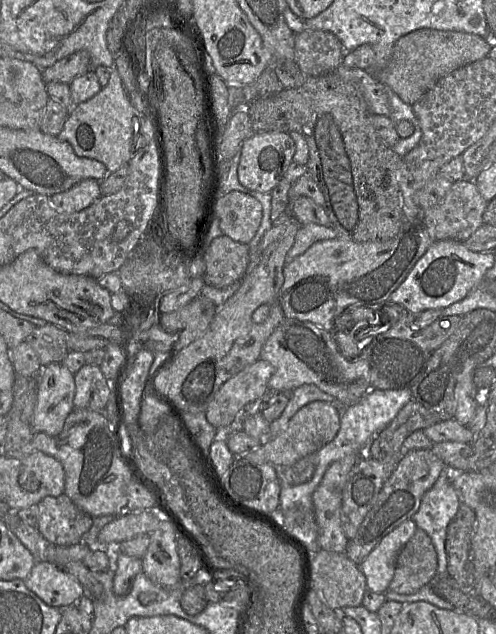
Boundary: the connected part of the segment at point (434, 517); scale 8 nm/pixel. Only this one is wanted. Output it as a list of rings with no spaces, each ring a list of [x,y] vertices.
[[[445,467],[436,483],[425,493],[420,508],[411,519],[433,542],[437,553],[437,576],[447,575],[448,558],[445,547],[447,529],[461,504]]]

